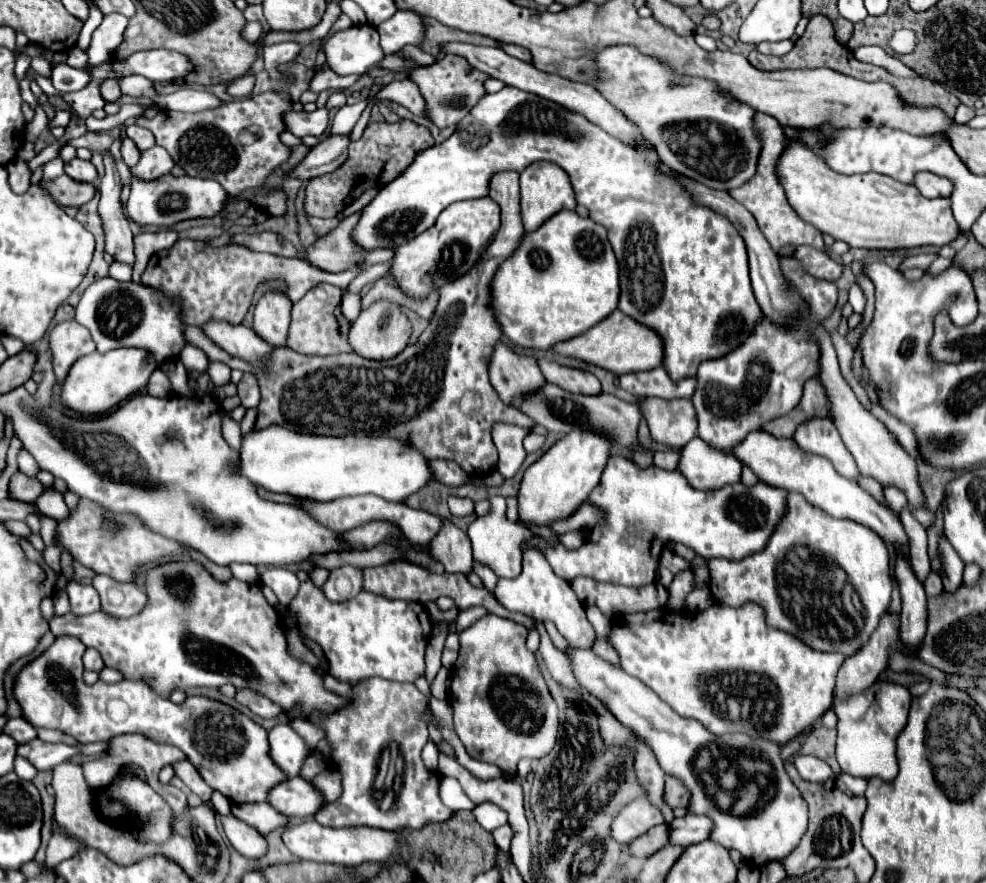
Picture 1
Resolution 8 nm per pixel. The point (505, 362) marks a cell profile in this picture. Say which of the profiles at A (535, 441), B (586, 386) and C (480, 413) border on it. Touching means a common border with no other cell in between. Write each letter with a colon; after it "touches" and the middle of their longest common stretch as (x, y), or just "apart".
A: apart
B: touches (541, 371)
C: touches (489, 377)

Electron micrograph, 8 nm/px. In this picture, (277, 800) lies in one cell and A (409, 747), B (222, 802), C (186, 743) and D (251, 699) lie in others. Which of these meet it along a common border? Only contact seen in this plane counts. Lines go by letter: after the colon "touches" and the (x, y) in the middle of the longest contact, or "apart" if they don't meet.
A: touches (317, 810)
B: apart
C: touches (272, 787)
D: apart

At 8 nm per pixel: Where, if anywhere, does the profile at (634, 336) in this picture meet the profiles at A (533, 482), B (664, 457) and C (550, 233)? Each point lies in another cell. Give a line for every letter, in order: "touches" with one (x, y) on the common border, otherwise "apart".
A: apart
B: apart
C: touches (584, 331)

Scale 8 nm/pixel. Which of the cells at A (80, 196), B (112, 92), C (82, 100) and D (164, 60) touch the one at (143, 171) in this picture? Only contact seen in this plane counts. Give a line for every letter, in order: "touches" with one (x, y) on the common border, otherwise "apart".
A: apart
B: apart
C: apart
D: apart

